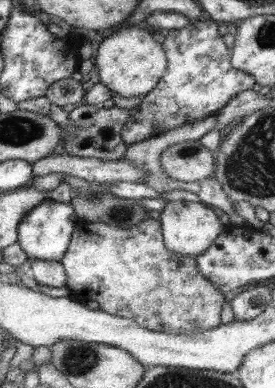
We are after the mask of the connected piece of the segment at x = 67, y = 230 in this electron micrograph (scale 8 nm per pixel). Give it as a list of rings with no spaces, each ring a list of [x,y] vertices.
[[[44,201],[35,206],[18,226],[17,243],[20,243],[23,251],[27,253],[28,259],[60,262],[70,247],[70,239],[79,222],[71,203]]]

